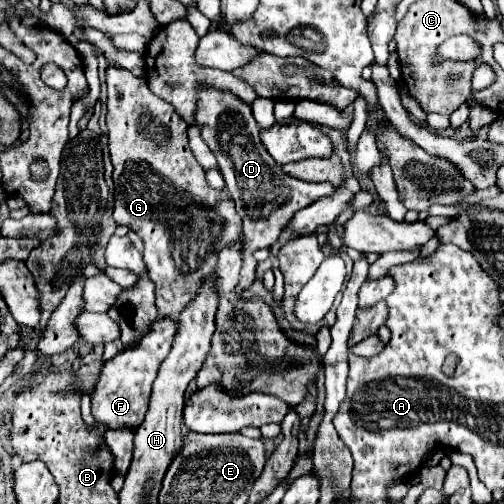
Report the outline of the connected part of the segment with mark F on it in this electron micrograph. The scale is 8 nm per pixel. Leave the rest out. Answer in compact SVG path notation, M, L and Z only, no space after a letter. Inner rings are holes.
M156 317L150 323L150 331L144 333L136 345L120 351L114 359L102 365L100 381L96 385L96 391L92 393L92 415L96 417L98 423L106 425L108 429L140 427L148 411L148 397L152 391L152 383L156 379L156 371L170 351L174 333L176 333L174 319Z

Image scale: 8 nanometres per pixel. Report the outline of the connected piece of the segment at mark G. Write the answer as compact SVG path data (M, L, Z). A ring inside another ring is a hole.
M108 67L108 69L106 69L106 85L108 94L108 117L106 117L106 123L108 123L108 147L110 147L112 165L114 165L114 185L116 185L116 189L114 189L114 199L116 199L116 203L114 203L114 219L116 219L118 225L126 225L130 231L138 233L138 237L144 241L144 247L146 247L146 249L144 249L144 263L146 263L146 267L148 267L148 277L150 277L150 279L154 281L154 285L156 285L156 307L158 307L158 313L160 313L160 315L168 315L168 317L178 317L178 313L196 297L196 291L198 291L200 281L202 281L208 273L214 271L218 253L220 253L228 243L232 243L232 241L240 235L240 231L242 231L242 219L240 219L240 215L238 215L238 211L236 211L236 205L232 203L232 199L230 199L230 195L228 195L226 191L216 191L216 189L208 187L208 181L206 181L206 175L204 175L204 167L196 161L196 157L192 155L192 149L188 147L188 135L186 135L188 125L184 123L184 119L180 119L180 115L176 115L176 109L174 109L170 103L166 103L164 99L156 97L156 95L148 89L146 79L134 77L134 75L132 75L130 71L126 71L126 69ZM144 119L148 119L148 121L152 121L152 123L160 123L160 125L168 131L168 143L156 145L154 139L146 137L146 135L144 135L144 129L140 127L140 123L142 123Z

